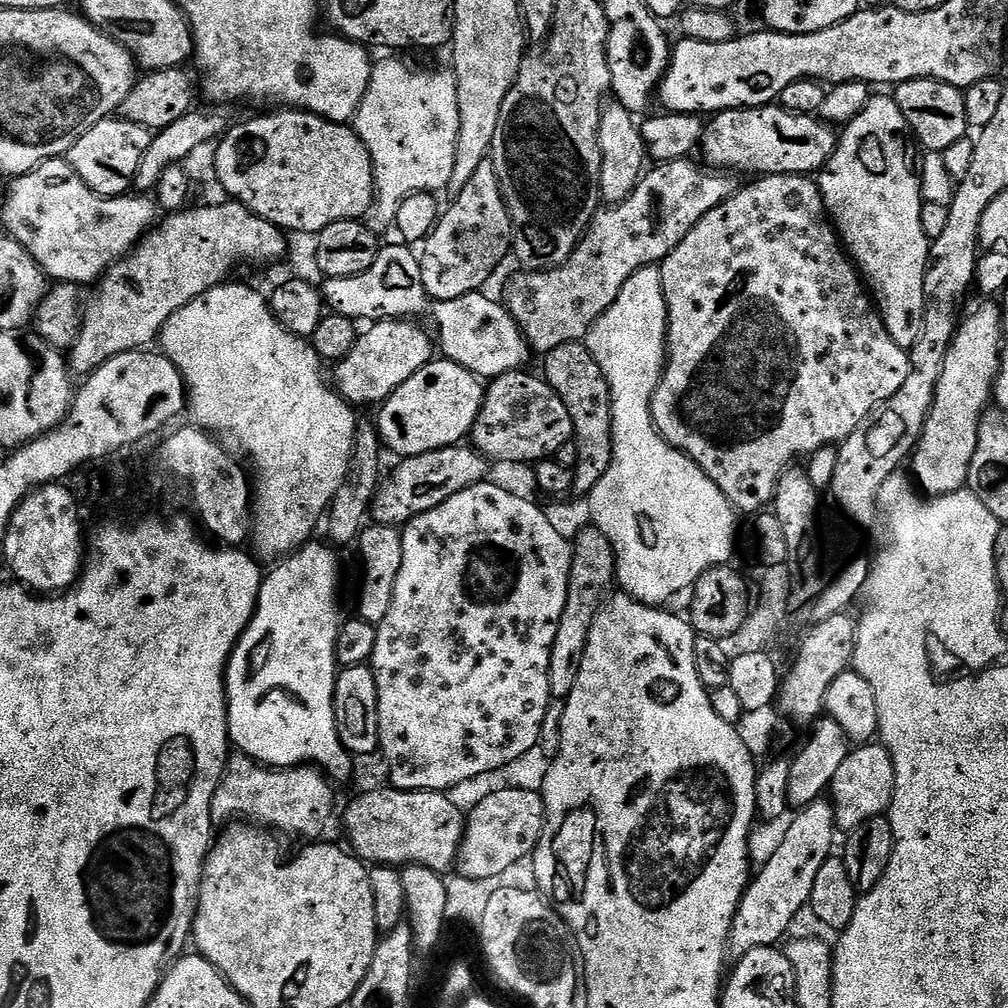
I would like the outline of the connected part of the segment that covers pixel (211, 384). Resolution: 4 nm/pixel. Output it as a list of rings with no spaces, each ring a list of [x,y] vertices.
[[[225,282],[219,284],[217,288],[211,288],[206,294],[194,298],[178,314],[170,314],[166,326],[158,337],[158,348],[163,355],[168,357],[174,366],[180,369],[184,375],[184,386],[186,389],[186,408],[192,411],[191,423],[195,427],[217,437],[225,438],[229,436],[236,444],[241,444],[248,451],[248,456],[252,459],[252,464],[256,467],[254,472],[254,523],[250,528],[250,544],[256,547],[255,555],[261,561],[272,560],[279,562],[286,556],[303,548],[305,544],[313,539],[316,527],[321,527],[326,513],[332,507],[334,494],[338,494],[338,486],[342,486],[342,478],[346,478],[348,463],[352,457],[352,447],[356,437],[356,426],[358,416],[355,416],[353,405],[349,404],[335,387],[324,377],[325,361],[312,349],[311,343],[303,336],[290,334],[283,326],[276,321],[276,316],[272,313],[272,305],[260,292],[255,292],[252,288],[247,288],[244,284],[232,284]]]

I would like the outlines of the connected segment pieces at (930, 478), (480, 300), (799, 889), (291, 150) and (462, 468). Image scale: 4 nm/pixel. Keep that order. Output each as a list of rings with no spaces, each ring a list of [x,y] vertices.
[[[984,302],[957,327],[942,366],[942,378],[938,378],[938,390],[926,426],[910,457],[911,475],[925,497],[954,494],[967,485],[970,458],[974,458],[980,440],[980,415],[993,399],[1000,373],[1000,351],[1005,342],[1004,316],[996,302]]]
[[[477,291],[466,294],[464,297],[455,298],[453,301],[437,303],[436,308],[436,328],[440,331],[440,340],[438,336],[438,348],[440,348],[447,359],[461,364],[466,370],[470,370],[476,376],[491,382],[496,377],[507,372],[518,372],[525,367],[524,364],[530,357],[530,345],[524,331],[520,329],[518,321],[509,314],[507,307],[500,304],[490,297],[484,296],[483,291]]]
[[[821,798],[810,802],[804,808],[795,813],[796,817],[788,824],[788,829],[784,832],[784,837],[780,840],[780,845],[772,852],[772,857],[760,868],[760,873],[751,877],[748,889],[744,891],[743,898],[740,899],[738,910],[734,914],[732,929],[728,935],[730,952],[733,957],[744,956],[748,951],[758,947],[770,947],[779,945],[780,939],[789,935],[789,928],[794,922],[795,915],[800,909],[810,904],[814,882],[818,878],[818,870],[833,855],[832,843],[838,837],[836,827],[836,808],[831,799]]]
[[[276,110],[273,116],[256,116],[253,120],[248,120],[245,124],[229,127],[224,133],[222,139],[215,145],[216,148],[216,176],[220,179],[220,184],[229,193],[231,199],[240,201],[246,205],[251,212],[258,214],[266,222],[270,222],[274,226],[278,226],[285,233],[292,232],[312,232],[318,234],[322,230],[326,230],[326,226],[330,226],[334,222],[342,222],[343,220],[359,220],[365,219],[364,215],[371,213],[374,208],[376,197],[376,178],[372,169],[372,159],[366,150],[366,146],[362,142],[362,138],[356,133],[355,127],[349,126],[344,122],[327,120],[321,116],[315,116],[312,112],[303,110]]]
[[[453,446],[434,450],[430,454],[418,454],[399,461],[400,464],[392,473],[381,479],[376,489],[376,497],[372,499],[371,519],[377,524],[408,524],[418,514],[426,514],[426,510],[434,510],[434,506],[442,506],[446,498],[454,498],[462,490],[475,484],[485,483],[490,467],[483,454],[471,446]]]

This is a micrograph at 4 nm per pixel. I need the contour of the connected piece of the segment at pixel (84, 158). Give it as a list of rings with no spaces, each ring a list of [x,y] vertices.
[[[109,118],[98,122],[74,146],[67,154],[68,164],[94,190],[99,196],[123,196],[133,191],[138,168],[142,166],[142,158],[150,150],[154,133],[150,128],[143,128],[129,120]]]

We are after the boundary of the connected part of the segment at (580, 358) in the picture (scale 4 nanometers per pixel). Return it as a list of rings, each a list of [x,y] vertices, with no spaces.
[[[587,343],[563,344],[546,353],[543,360],[543,379],[548,381],[548,385],[570,410],[574,441],[578,446],[572,492],[584,498],[594,490],[594,486],[598,486],[598,482],[602,482],[612,461],[612,399],[608,383],[594,360],[594,354],[590,354]]]

